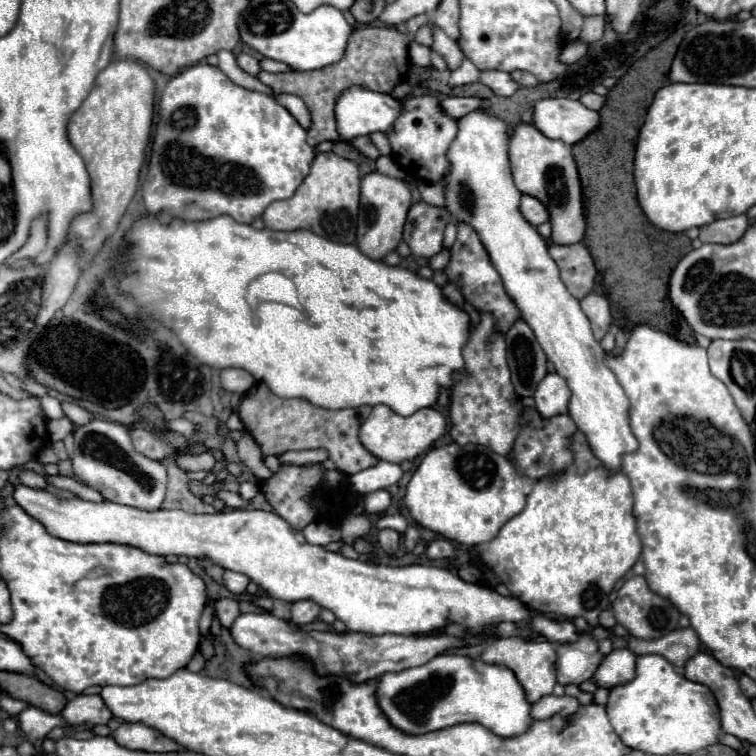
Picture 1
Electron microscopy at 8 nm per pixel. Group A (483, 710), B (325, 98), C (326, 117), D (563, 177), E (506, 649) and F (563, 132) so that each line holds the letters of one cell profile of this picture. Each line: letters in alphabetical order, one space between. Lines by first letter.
A
B C
D
E
F

